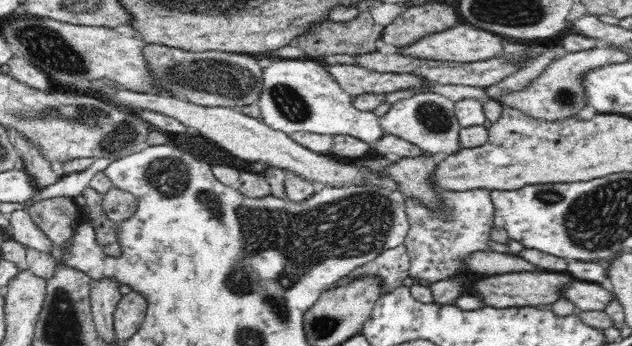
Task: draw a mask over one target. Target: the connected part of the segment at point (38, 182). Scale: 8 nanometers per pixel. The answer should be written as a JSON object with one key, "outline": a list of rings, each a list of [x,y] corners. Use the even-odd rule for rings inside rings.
{"outline":[[[19,134],[16,140],[16,148],[20,152],[23,164],[25,165],[23,171],[31,178],[30,182],[32,186],[37,191],[41,191],[57,183],[61,175],[40,155],[40,151],[36,147],[33,147],[32,144],[29,144],[25,138],[19,136]]]}

